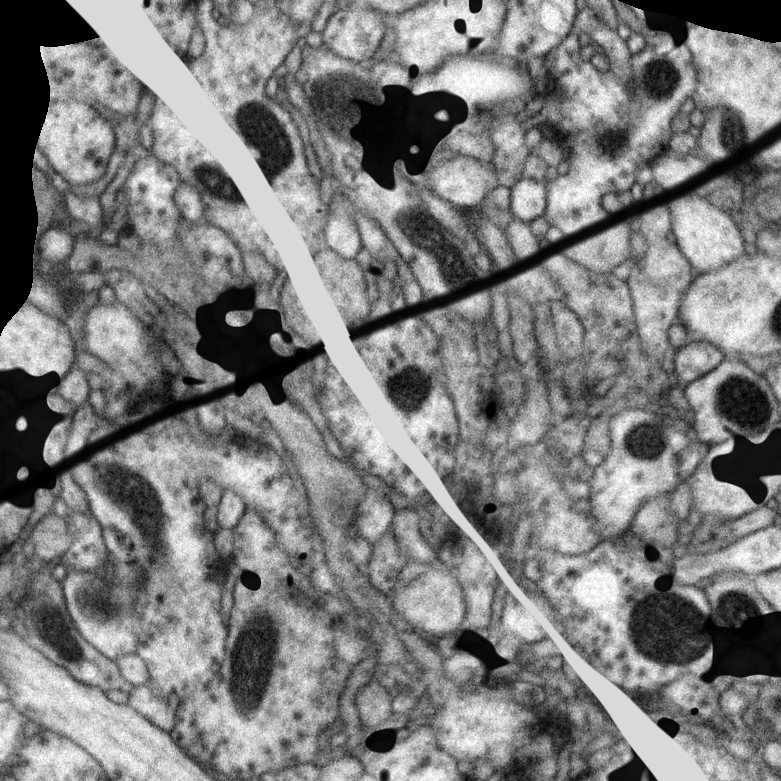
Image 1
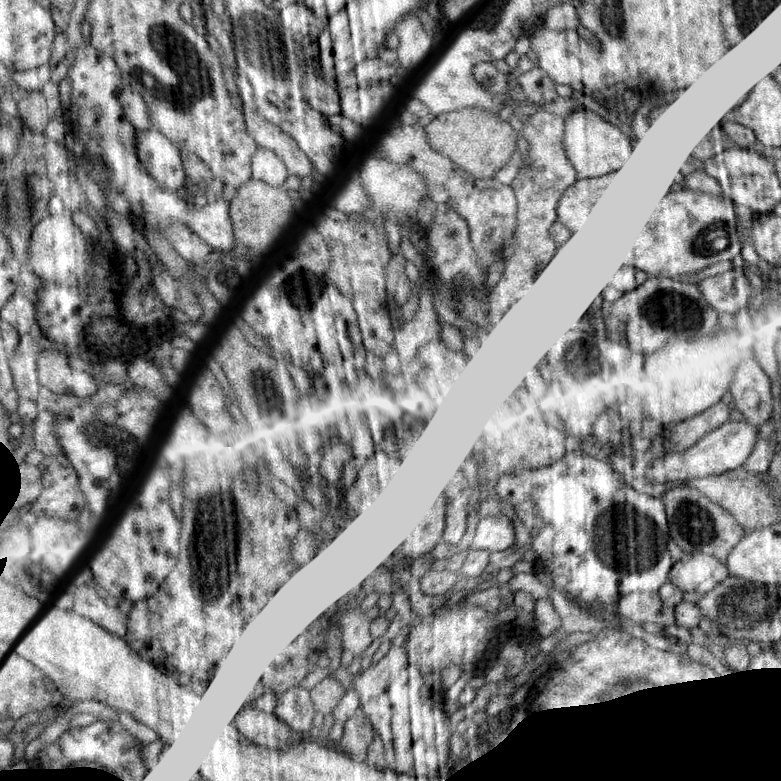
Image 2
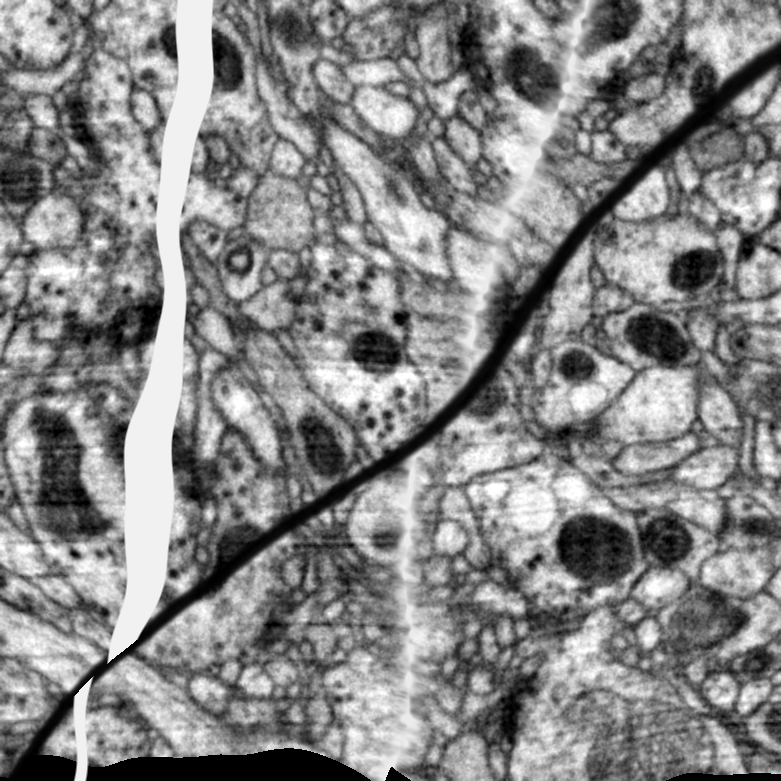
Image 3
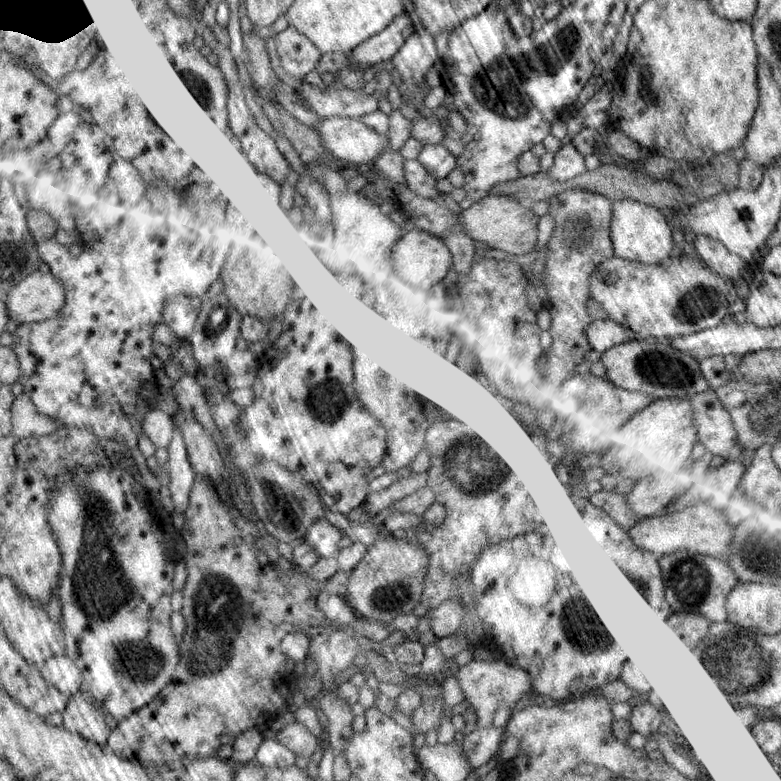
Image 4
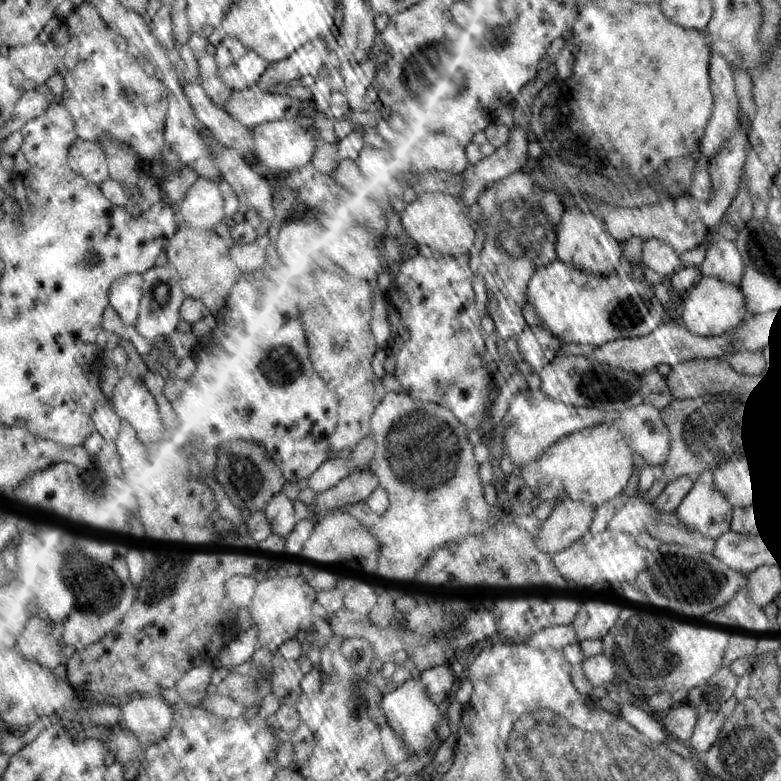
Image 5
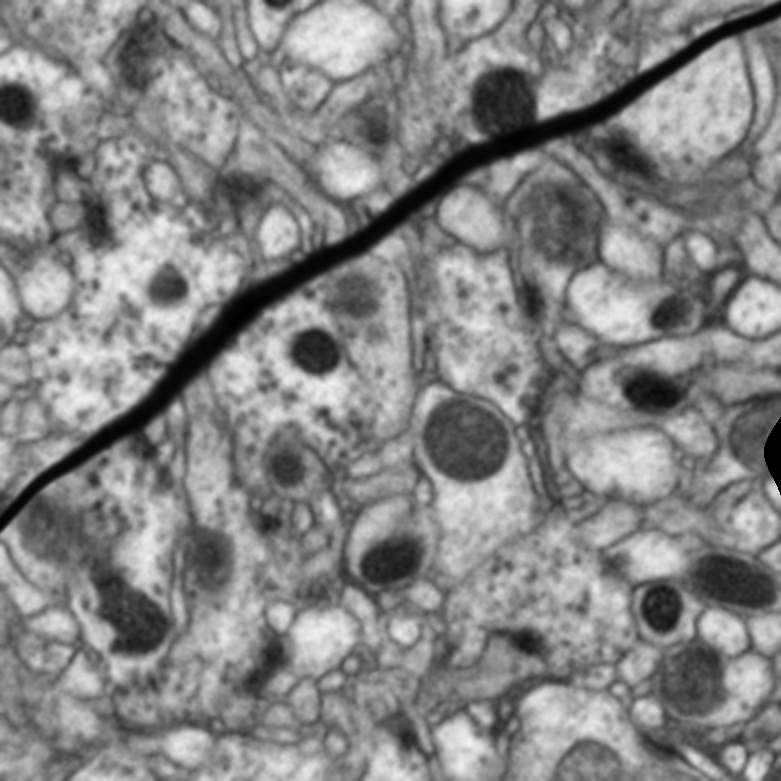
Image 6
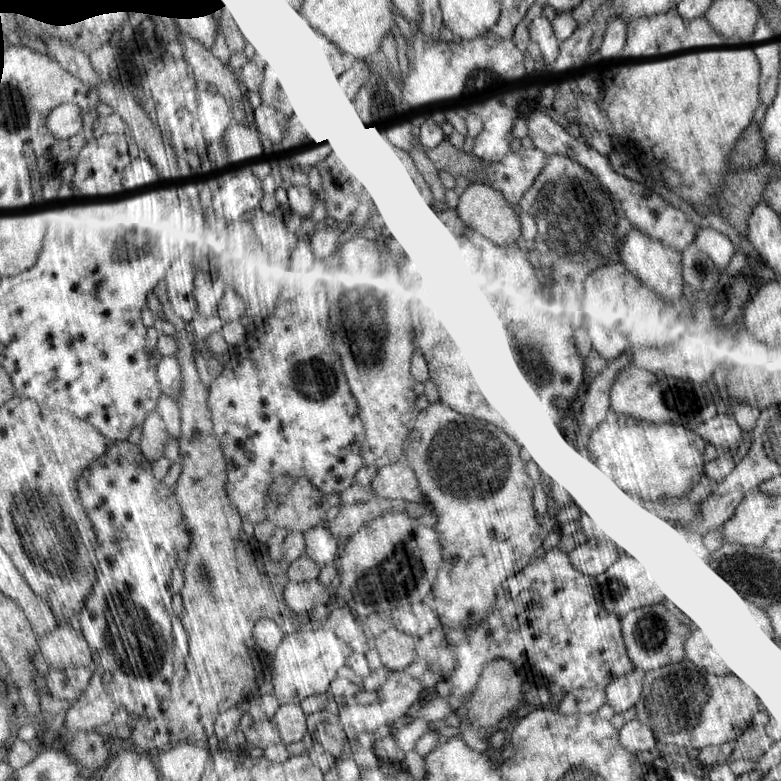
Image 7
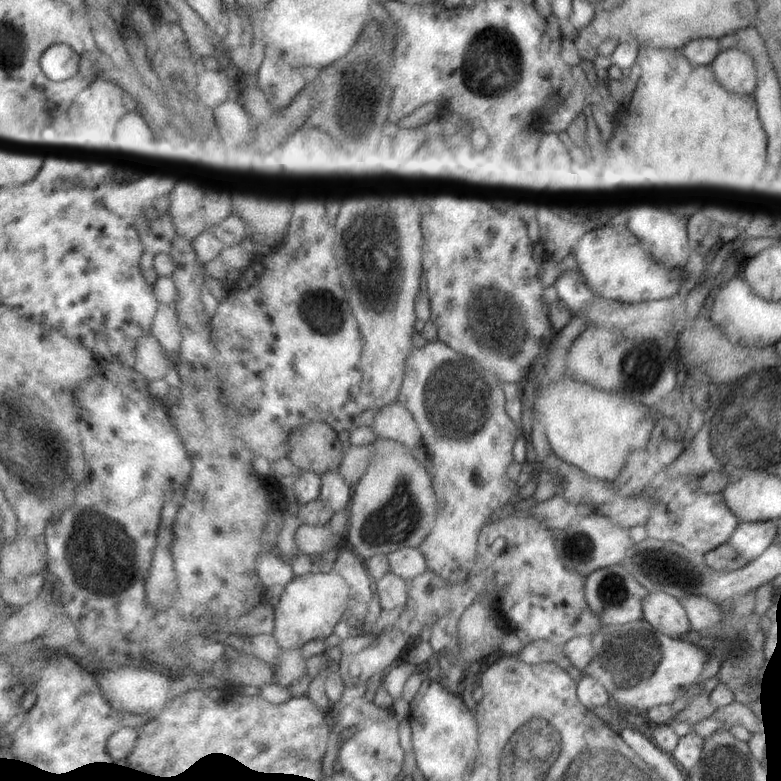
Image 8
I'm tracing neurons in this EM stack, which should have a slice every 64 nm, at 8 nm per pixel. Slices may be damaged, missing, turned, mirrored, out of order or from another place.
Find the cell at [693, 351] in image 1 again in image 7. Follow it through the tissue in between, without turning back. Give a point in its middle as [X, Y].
[604, 336]

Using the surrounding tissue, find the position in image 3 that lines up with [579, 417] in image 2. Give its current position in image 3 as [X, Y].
[550, 428]

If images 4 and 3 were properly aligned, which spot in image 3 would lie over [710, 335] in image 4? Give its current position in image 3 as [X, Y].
[698, 305]

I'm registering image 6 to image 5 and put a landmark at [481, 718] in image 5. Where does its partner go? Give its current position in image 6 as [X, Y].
[529, 751]

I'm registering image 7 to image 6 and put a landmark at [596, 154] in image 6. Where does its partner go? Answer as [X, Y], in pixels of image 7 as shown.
[608, 151]

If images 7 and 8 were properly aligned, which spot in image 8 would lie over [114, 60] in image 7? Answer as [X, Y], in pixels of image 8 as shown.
[110, 9]

